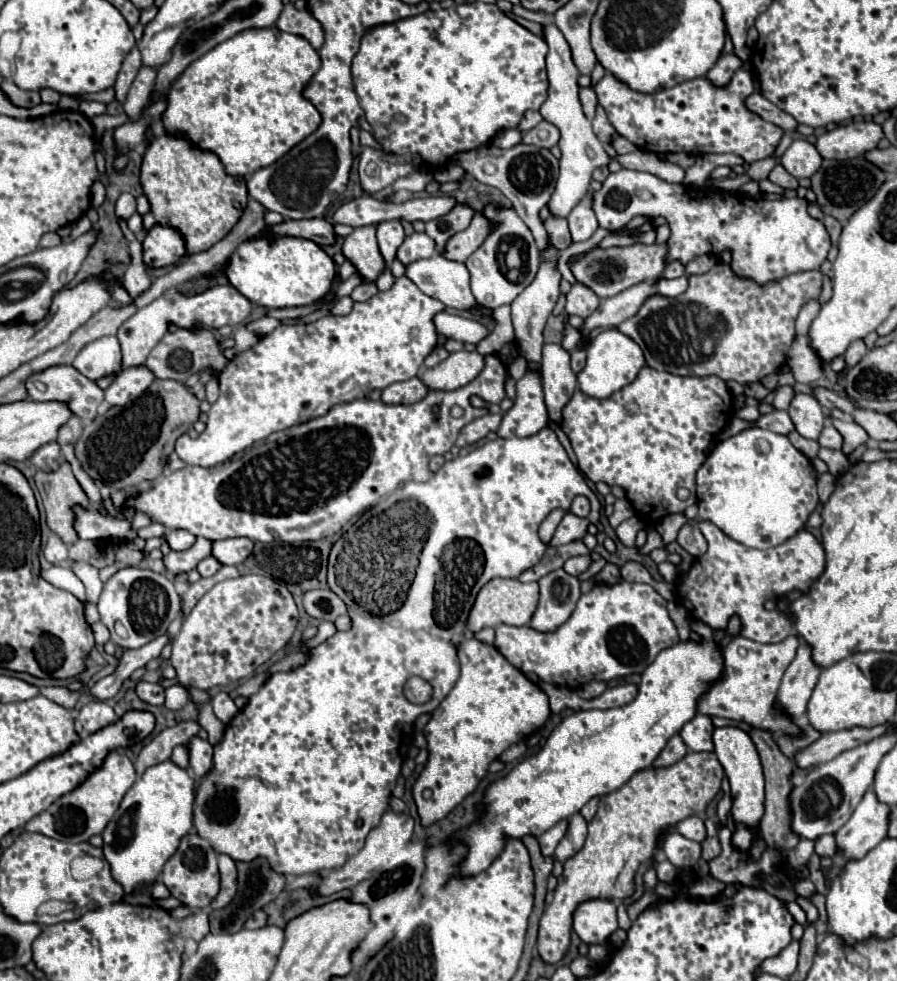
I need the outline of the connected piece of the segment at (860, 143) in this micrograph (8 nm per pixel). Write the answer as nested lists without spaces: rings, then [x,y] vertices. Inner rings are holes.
[[[851,122],[825,132],[817,138],[817,150],[825,160],[857,158],[873,148],[881,140],[881,126],[875,122]]]

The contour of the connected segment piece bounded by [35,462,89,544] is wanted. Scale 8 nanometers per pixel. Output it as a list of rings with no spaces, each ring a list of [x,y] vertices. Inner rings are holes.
[[[63,462],[53,472],[37,470],[35,484],[41,494],[47,512],[47,526],[51,528],[51,532],[55,532],[65,544],[77,542],[79,538],[73,530],[73,506],[89,506],[89,500],[75,480],[69,462]]]

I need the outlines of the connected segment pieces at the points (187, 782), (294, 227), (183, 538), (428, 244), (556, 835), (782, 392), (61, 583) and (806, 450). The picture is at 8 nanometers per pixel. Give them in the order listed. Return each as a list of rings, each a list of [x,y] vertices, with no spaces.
[[[173,760],[149,766],[129,788],[111,824],[103,830],[105,860],[111,864],[111,874],[125,892],[151,886],[161,874],[163,864],[175,854],[181,838],[193,828],[193,790],[195,780]]]
[[[311,218],[311,220],[283,220],[281,224],[267,226],[263,234],[275,234],[275,236],[295,236],[313,240],[319,246],[333,244],[335,234],[333,226],[325,218]]]
[[[169,530],[167,532],[167,542],[171,546],[171,550],[187,550],[193,546],[195,536],[187,530]]]
[[[413,232],[401,244],[401,248],[397,252],[397,258],[407,266],[407,264],[411,264],[415,260],[431,258],[433,254],[435,254],[435,242],[433,242],[433,238],[429,238],[425,232]]]
[[[561,820],[561,822],[557,822],[557,826],[549,828],[545,834],[539,836],[543,856],[553,856],[559,840],[565,836],[565,830],[567,830],[567,820]]]
[[[779,386],[779,388],[775,388],[773,406],[775,406],[777,410],[787,410],[791,398],[793,398],[793,386]]]
[[[51,566],[49,570],[41,570],[41,576],[57,586],[57,588],[63,588],[77,597],[79,600],[86,599],[86,592],[83,582],[73,574],[71,568],[63,568],[63,566]]]
[[[789,432],[787,434],[787,438],[791,440],[791,444],[797,448],[797,450],[801,450],[807,458],[815,458],[817,456],[817,452],[819,452],[819,444],[815,442],[815,440],[807,440],[807,438],[801,438],[801,434],[797,434],[797,432]]]

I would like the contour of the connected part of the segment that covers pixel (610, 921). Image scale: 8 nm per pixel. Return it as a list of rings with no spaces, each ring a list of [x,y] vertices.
[[[593,898],[581,902],[573,912],[573,930],[585,944],[603,944],[617,930],[617,912],[611,900]]]

